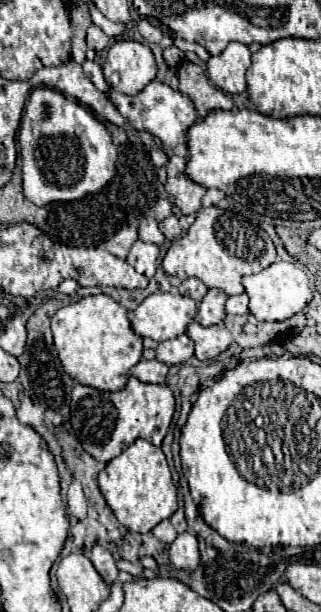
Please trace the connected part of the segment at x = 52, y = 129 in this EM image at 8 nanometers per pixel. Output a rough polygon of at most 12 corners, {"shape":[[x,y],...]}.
{"shape":[[32,89],[18,129],[34,205],[98,193],[116,173],[106,127]]}

